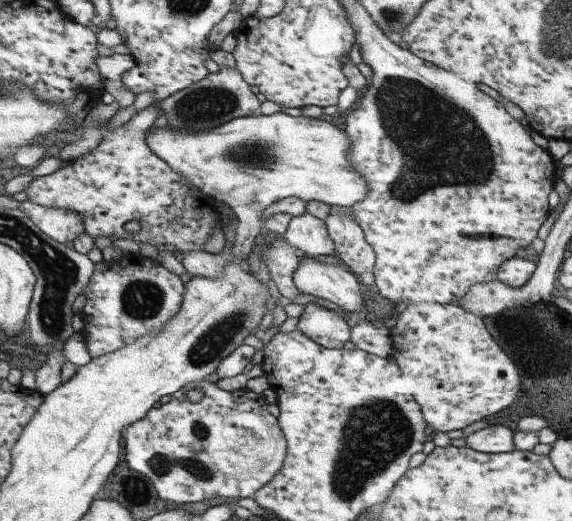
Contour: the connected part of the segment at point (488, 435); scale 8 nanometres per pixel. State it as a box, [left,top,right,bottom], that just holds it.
[465,425,515,453]

